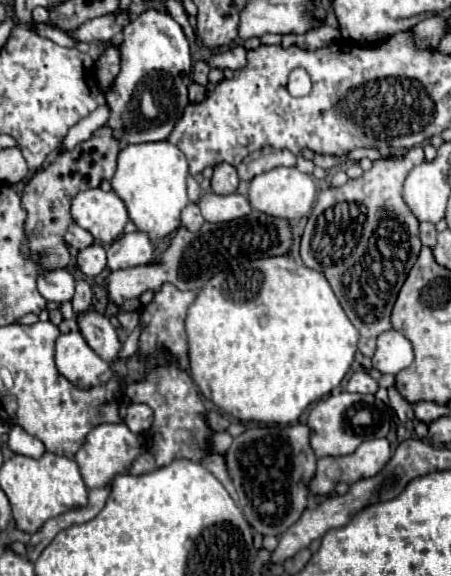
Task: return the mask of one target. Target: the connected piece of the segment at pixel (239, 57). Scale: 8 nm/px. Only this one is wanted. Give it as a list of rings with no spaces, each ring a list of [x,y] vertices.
[[[236,46],[232,50],[226,50],[226,52],[220,52],[220,54],[214,54],[210,60],[210,66],[212,68],[230,68],[230,70],[238,70],[242,66],[246,66],[246,48],[244,46]]]

